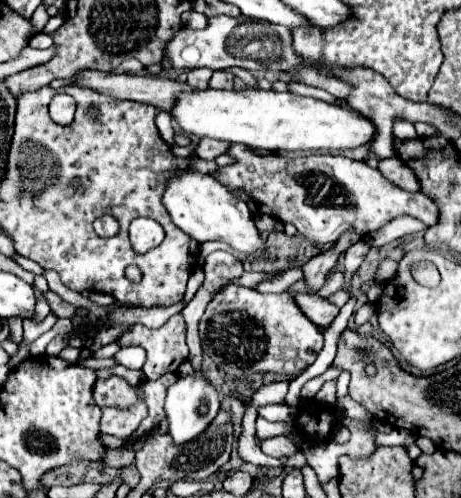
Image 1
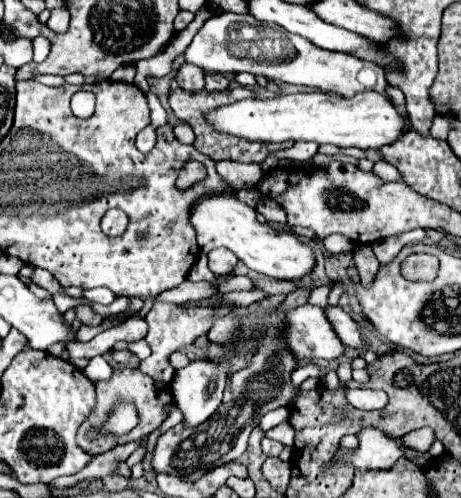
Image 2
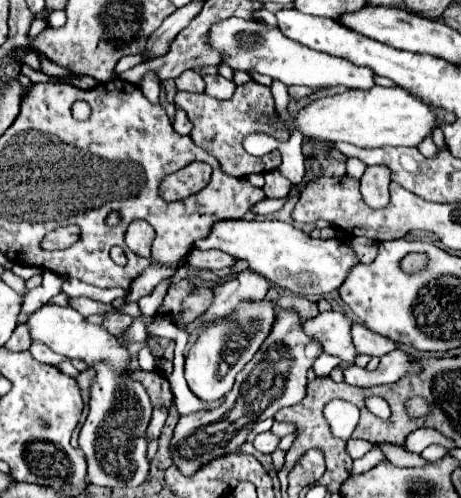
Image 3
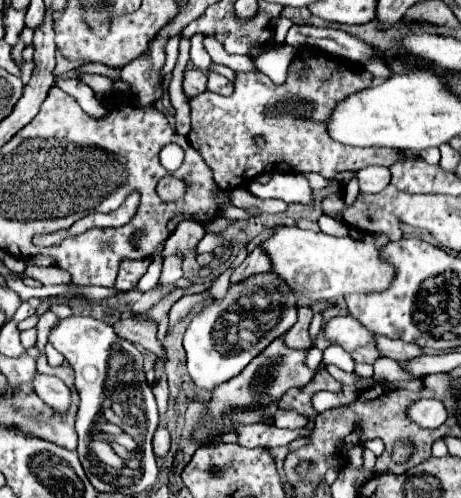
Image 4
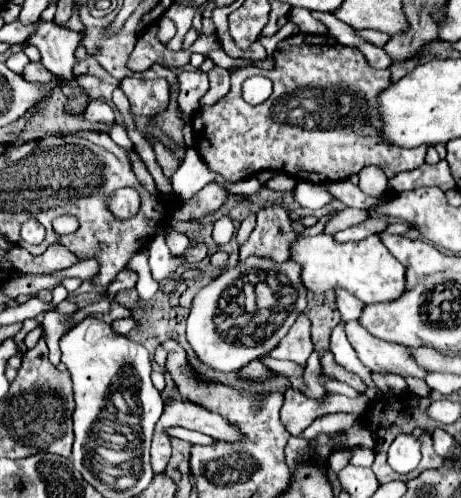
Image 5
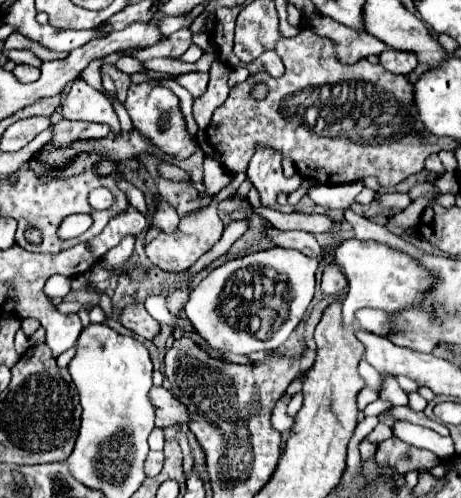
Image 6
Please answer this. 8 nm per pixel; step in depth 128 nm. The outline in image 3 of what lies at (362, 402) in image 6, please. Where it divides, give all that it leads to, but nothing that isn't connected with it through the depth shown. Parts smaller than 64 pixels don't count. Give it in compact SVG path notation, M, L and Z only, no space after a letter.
M280 310L280 316L272 328L272 336L264 340L260 352L256 352L256 356L246 364L244 372L236 376L234 388L224 396L224 402L212 410L180 416L170 444L174 466L178 466L182 474L190 476L200 470L204 462L240 450L256 422L272 418L280 408L292 406L304 398L306 372L320 352L320 344L310 340L300 328L298 314L292 310Z

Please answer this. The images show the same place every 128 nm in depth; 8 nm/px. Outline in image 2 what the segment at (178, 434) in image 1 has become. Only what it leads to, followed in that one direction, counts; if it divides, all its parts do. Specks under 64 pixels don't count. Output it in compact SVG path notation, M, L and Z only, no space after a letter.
M192 360L186 368L178 370L174 380L172 380L172 396L176 400L176 404L180 406L182 414L184 414L184 422L188 426L198 426L204 420L208 420L216 408L222 404L222 392L226 388L228 382L228 370L230 370L230 362L214 362L214 360Z

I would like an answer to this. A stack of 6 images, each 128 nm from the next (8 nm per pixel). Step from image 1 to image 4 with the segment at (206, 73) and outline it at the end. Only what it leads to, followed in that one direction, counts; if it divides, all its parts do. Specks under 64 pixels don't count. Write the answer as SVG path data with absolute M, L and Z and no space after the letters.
M186 70L182 86L184 86L186 98L190 100L190 98L194 98L206 90L206 74L200 70Z

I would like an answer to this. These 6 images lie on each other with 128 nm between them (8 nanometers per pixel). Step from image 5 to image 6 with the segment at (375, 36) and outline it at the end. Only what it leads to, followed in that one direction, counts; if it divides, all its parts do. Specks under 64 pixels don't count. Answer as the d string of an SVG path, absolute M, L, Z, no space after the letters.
M322 14L308 16L306 24L312 32L316 32L336 44L336 58L342 64L356 64L358 60L362 60L370 54L378 56L386 48L386 44L378 42L378 38L374 38L372 34L360 34Z

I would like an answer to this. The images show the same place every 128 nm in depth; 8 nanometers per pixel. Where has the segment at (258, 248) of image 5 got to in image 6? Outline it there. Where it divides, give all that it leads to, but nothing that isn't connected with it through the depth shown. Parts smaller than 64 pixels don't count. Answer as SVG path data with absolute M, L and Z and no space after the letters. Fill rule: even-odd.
M256 146L254 156L248 164L248 178L258 188L262 206L268 208L276 204L276 196L280 192L294 192L302 184L302 178L298 174L292 178L284 176L280 152L268 146ZM268 228L268 236L274 242L274 246L282 246L282 248L294 248L306 256L320 256L322 254L322 246L318 244L318 240L308 234L308 232L284 232L284 230L276 230L276 228Z

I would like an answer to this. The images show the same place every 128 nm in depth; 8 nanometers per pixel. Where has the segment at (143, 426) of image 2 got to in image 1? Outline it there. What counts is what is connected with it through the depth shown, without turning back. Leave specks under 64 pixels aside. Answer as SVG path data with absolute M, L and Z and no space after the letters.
M142 396L132 408L102 408L102 422L100 432L116 436L120 440L128 440L140 426L140 422L148 416L148 406L144 404Z

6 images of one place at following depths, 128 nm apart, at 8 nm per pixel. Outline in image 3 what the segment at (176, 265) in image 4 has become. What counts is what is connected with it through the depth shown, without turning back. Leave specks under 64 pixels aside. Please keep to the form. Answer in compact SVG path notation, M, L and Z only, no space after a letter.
M168 278L168 280L162 280L162 282L160 282L160 284L158 284L158 286L148 294L148 296L144 296L144 298L138 300L140 310L142 310L144 316L152 316L152 314L158 312L158 306L162 304L162 300L164 300L164 296L166 296L170 284L172 284L170 278Z

